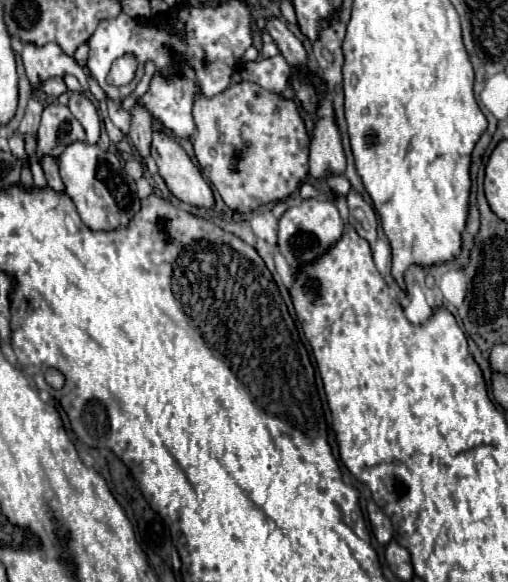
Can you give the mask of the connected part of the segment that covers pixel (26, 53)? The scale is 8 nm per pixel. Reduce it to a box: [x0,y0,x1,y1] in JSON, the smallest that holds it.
[21,43,87,89]

